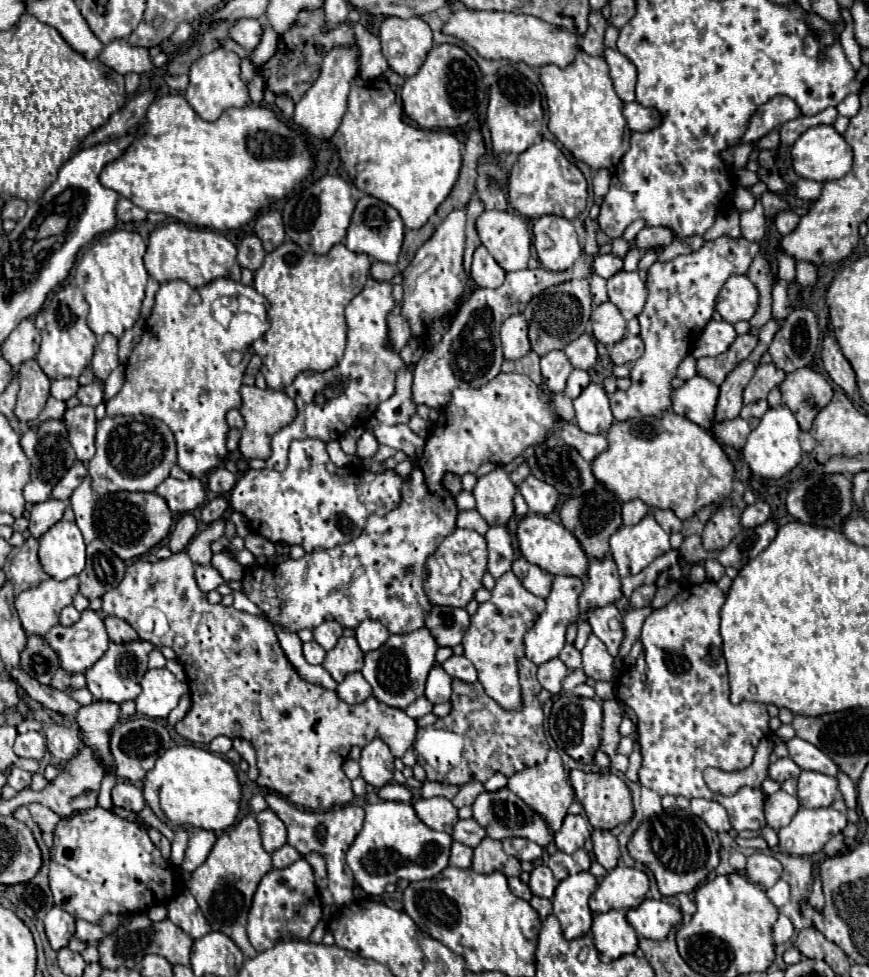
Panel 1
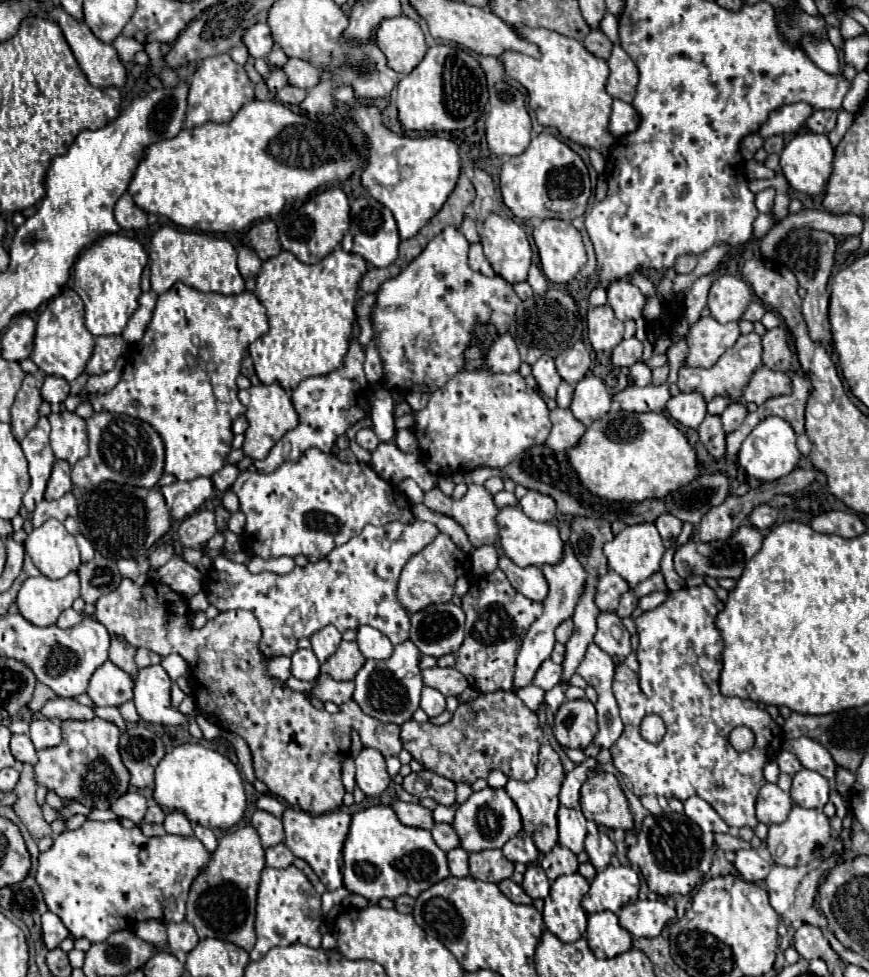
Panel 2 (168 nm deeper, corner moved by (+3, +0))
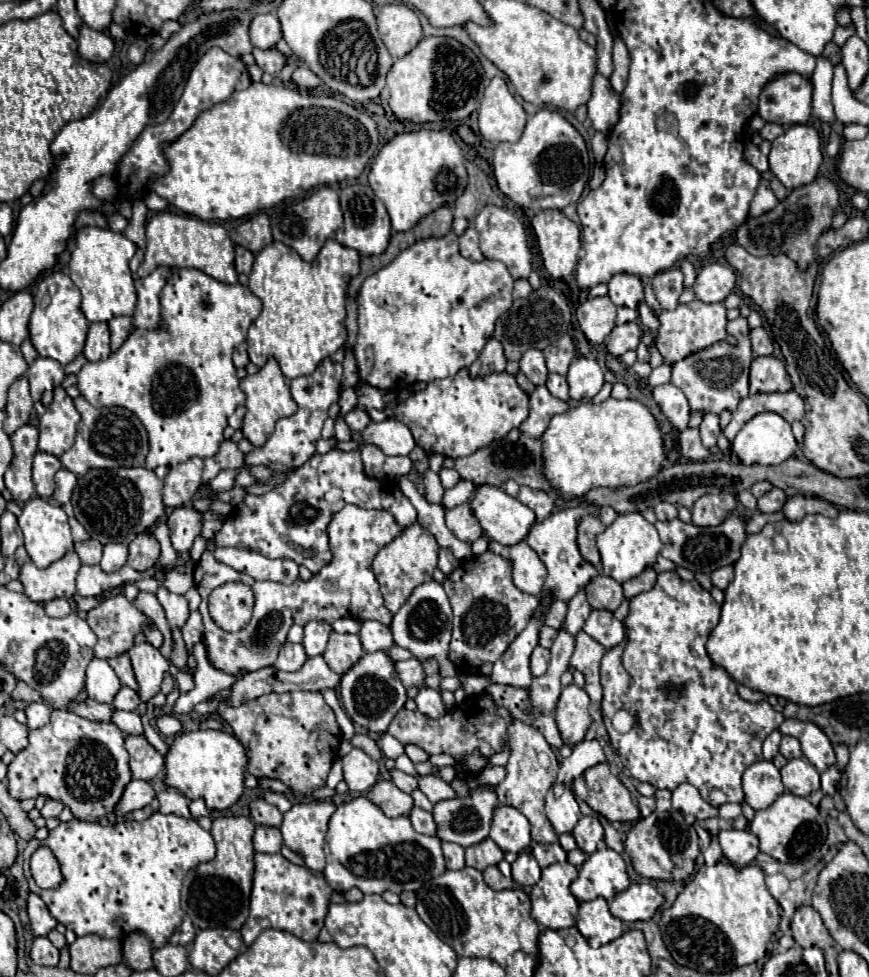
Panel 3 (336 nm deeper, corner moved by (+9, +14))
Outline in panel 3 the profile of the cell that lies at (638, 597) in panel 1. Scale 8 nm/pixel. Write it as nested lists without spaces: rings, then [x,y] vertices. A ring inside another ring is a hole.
[[[603,574],[593,578],[587,584],[585,592],[587,592],[587,598],[591,600],[591,606],[597,608],[597,610],[605,608],[605,610],[613,612],[623,602],[623,588],[621,588],[621,584],[617,580],[611,580],[609,576],[603,576]]]

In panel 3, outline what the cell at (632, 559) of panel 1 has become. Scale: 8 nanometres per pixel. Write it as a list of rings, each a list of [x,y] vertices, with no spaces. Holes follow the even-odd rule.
[[[639,512],[619,514],[615,518],[615,522],[611,526],[607,526],[605,532],[601,532],[597,536],[597,546],[599,546],[599,552],[601,552],[603,574],[615,578],[621,584],[639,576],[639,572],[643,572],[647,566],[653,566],[657,554],[663,548],[655,526],[649,524]]]

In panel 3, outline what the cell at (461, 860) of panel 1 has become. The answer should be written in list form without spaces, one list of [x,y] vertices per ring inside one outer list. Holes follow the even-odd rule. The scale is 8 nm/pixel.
[[[441,842],[441,846],[443,846],[445,860],[447,860],[447,868],[461,870],[465,866],[465,848],[453,842]]]

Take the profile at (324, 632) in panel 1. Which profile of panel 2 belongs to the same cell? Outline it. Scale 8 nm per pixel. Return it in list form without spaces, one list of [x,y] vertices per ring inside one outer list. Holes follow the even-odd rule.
[[[325,626],[323,630],[311,636],[311,644],[313,644],[311,648],[319,662],[325,662],[337,650],[339,642],[341,642],[341,634],[335,626]]]

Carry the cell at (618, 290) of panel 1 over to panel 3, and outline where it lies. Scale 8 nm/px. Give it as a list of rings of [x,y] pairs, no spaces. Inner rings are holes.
[[[615,274],[607,282],[607,286],[609,286],[609,298],[615,306],[637,308],[637,304],[643,300],[643,284],[639,276]]]

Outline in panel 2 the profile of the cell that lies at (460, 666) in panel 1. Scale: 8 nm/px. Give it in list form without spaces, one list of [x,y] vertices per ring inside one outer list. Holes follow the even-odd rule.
[[[427,668],[421,672],[425,686],[439,690],[443,696],[459,696],[469,684],[461,672],[455,668]]]

